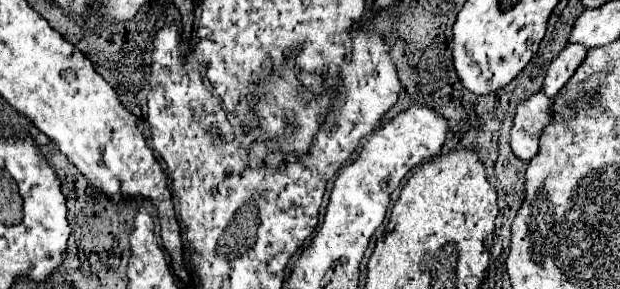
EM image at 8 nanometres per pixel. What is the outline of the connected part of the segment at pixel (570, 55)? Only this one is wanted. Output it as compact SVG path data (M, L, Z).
M569 44L565 50L561 50L561 54L551 62L547 70L547 76L543 82L545 94L553 98L567 84L567 80L575 74L575 70L585 60L585 56L587 56L587 48L581 44Z

